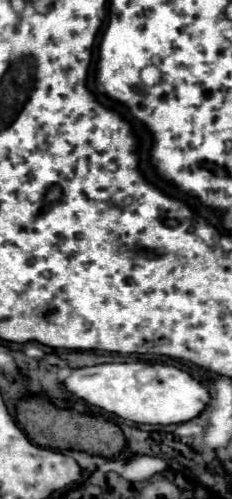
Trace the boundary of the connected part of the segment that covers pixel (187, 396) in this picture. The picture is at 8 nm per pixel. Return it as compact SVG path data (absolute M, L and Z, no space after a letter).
M135 361L135 363L103 363L95 367L81 367L81 369L73 369L71 375L61 381L61 385L67 393L83 399L85 403L101 407L107 413L115 413L117 417L133 423L159 423L159 425L185 423L195 419L209 403L209 391L201 383L197 383L189 373L163 363Z

